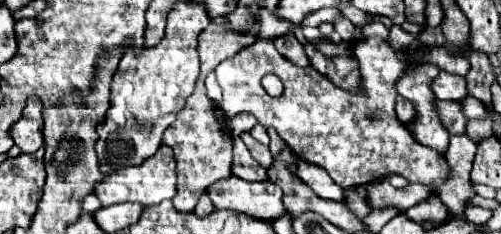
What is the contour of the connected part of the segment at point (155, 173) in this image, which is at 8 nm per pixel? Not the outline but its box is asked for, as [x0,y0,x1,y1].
[94,146,176,206]

